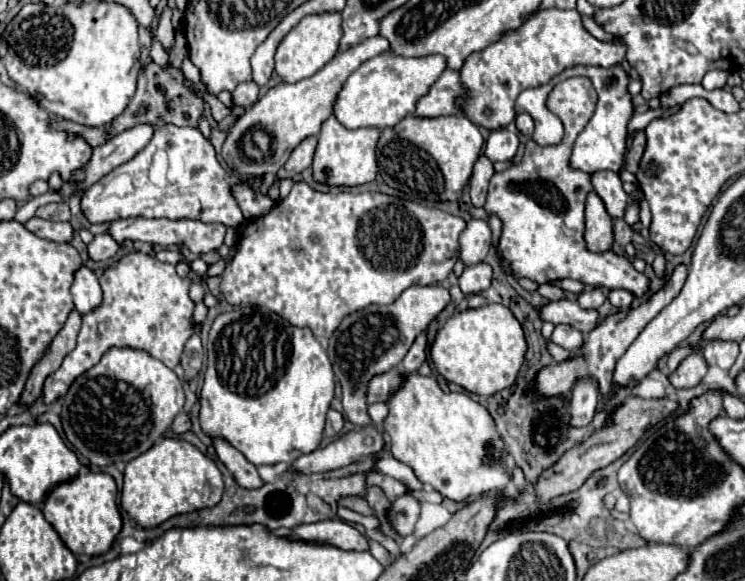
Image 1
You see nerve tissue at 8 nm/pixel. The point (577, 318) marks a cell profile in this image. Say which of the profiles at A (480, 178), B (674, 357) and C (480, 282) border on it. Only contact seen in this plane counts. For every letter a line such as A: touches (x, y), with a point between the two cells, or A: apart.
A: apart
B: apart
C: apart

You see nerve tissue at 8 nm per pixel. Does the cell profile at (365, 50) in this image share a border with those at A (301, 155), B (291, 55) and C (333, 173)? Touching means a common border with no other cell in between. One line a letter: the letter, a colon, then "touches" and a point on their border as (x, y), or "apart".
A: touches (294, 149)
B: touches (314, 73)
C: touches (322, 123)

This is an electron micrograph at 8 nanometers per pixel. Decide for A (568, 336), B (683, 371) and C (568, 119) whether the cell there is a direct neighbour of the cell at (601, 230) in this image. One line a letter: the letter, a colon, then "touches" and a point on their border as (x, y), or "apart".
A: apart
B: apart
C: touches (583, 230)

